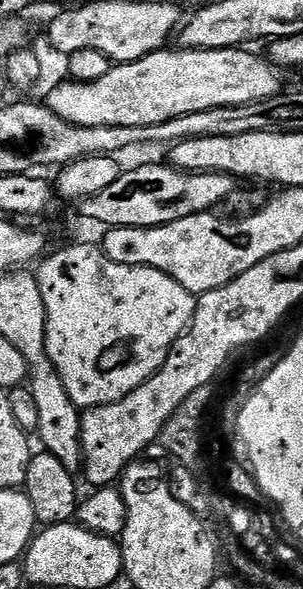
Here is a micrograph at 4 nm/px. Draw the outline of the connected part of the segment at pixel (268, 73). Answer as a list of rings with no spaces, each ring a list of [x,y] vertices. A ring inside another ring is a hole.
[[[165,47],[158,53],[151,53],[142,59],[131,63],[117,64],[111,71],[96,80],[94,83],[86,83],[83,85],[80,81],[69,80],[68,85],[60,85],[52,94],[46,98],[48,108],[54,111],[54,115],[58,115],[62,119],[66,119],[71,125],[81,125],[82,127],[142,127],[143,125],[157,125],[158,123],[166,123],[170,119],[174,119],[178,115],[190,115],[194,111],[210,111],[214,107],[238,107],[244,105],[258,105],[261,103],[271,102],[273,99],[281,96],[280,76],[281,70],[273,65],[271,60],[260,57],[255,57],[252,53],[247,53],[249,50],[244,47],[235,49],[215,49],[214,51],[202,51],[201,49],[186,49],[183,47],[177,48],[177,53],[171,53],[171,48]]]

